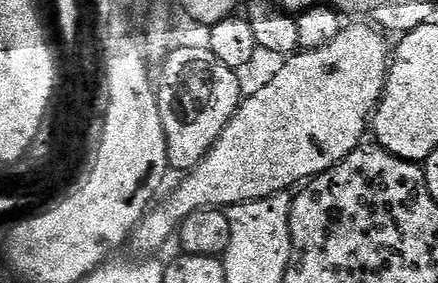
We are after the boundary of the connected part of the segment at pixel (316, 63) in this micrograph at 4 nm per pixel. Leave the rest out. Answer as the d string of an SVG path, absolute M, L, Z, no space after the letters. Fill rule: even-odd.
M348 24L340 29L334 40L330 40L330 44L291 55L285 61L288 63L265 86L258 87L249 98L247 95L241 101L222 136L218 136L200 163L181 177L184 179L177 184L176 191L161 206L153 205L137 224L130 239L130 246L140 253L137 255L155 255L155 250L162 249L168 237L179 231L180 221L190 216L190 212L227 208L282 194L291 191L291 186L299 187L346 160L346 156L365 141L364 130L366 134L370 119L380 104L390 61L390 42L388 46L387 40L371 24Z

